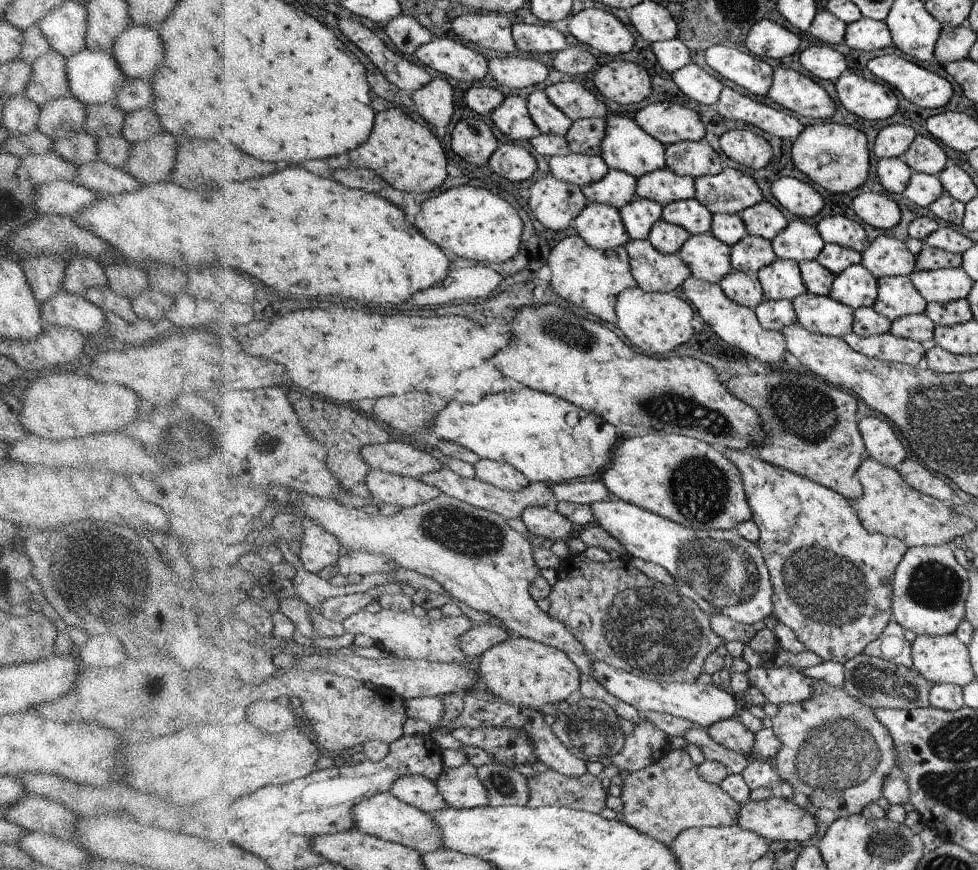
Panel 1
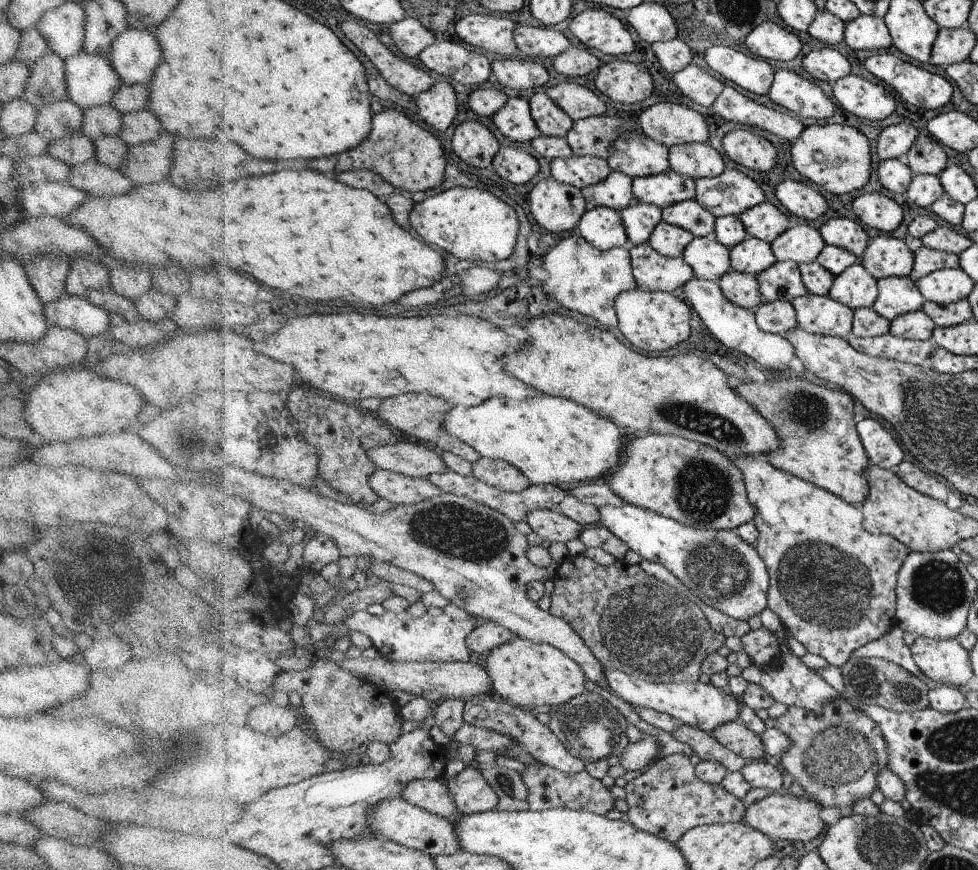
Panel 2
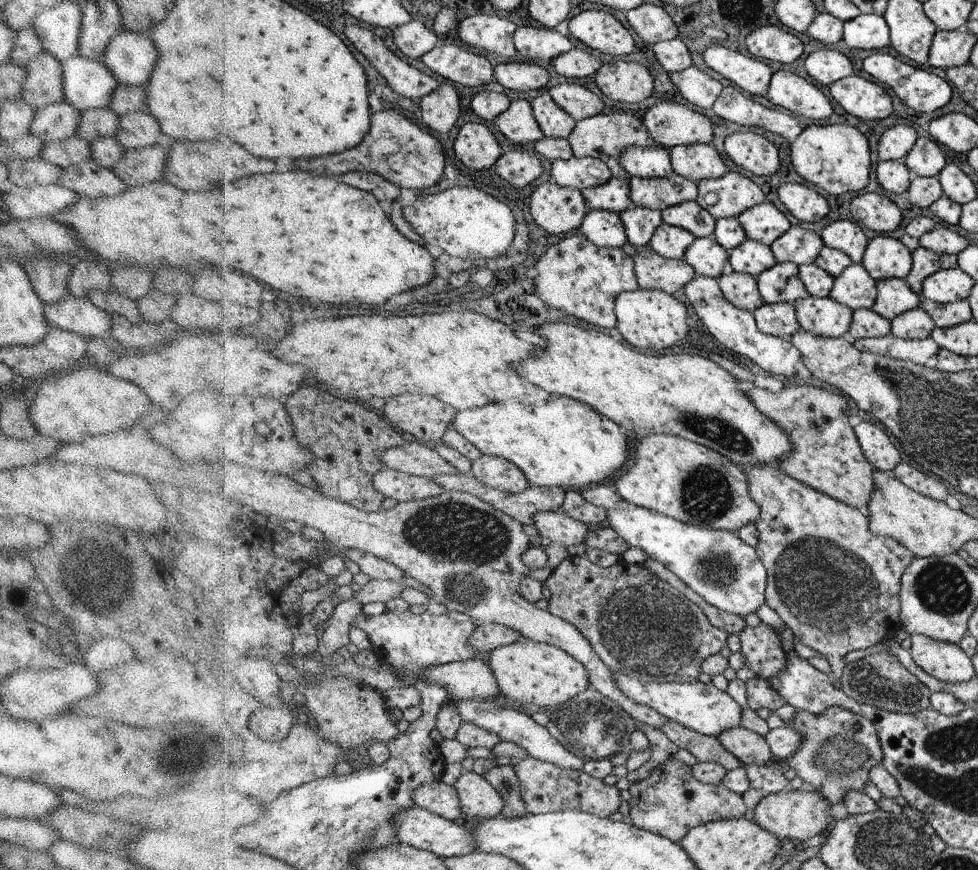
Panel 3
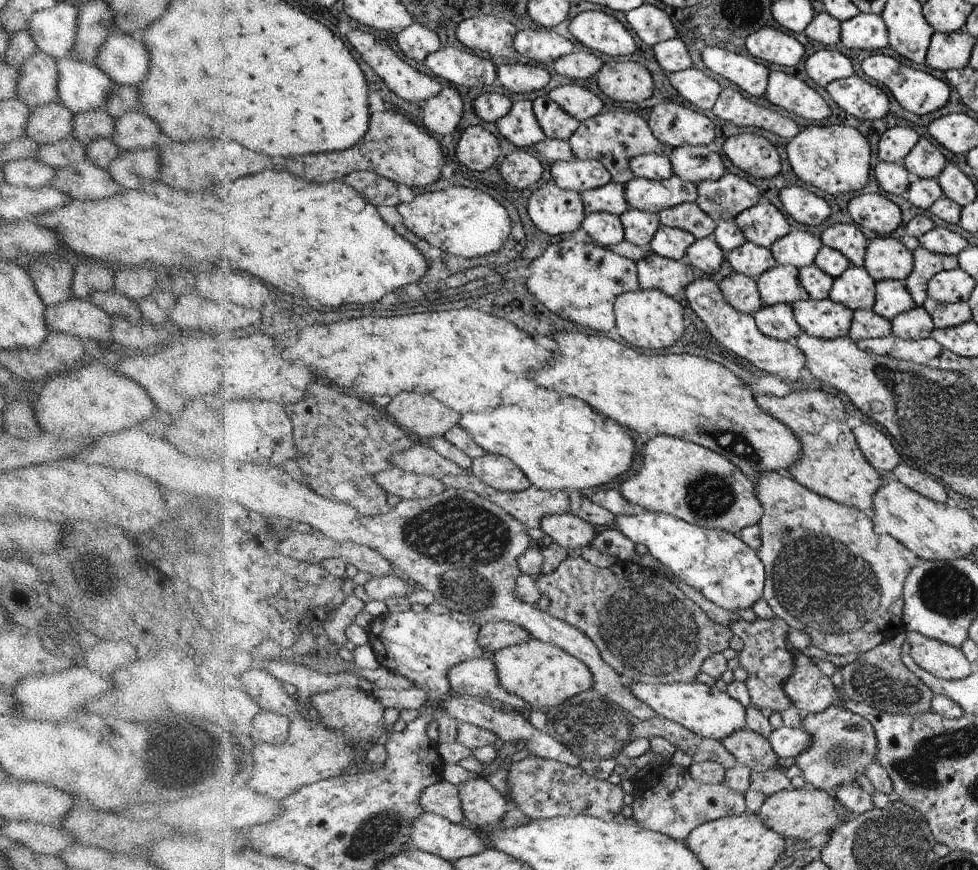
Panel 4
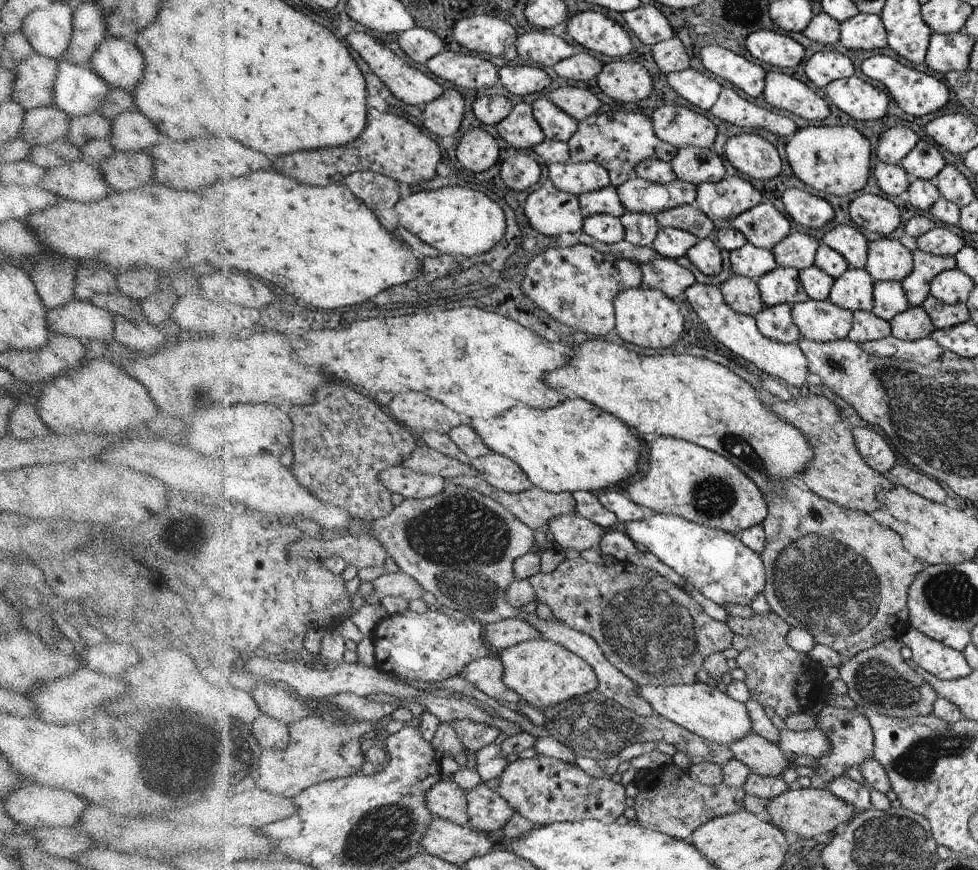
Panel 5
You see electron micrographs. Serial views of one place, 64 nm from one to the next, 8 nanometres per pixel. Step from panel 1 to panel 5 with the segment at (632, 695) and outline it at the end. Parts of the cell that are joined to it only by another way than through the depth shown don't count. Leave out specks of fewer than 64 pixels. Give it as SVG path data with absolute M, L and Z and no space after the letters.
M708 683L656 686L653 684L639 686L639 692L653 706L660 716L683 726L699 738L716 742L724 746L734 744L750 734L750 718L744 703L728 696L717 688L710 688Z

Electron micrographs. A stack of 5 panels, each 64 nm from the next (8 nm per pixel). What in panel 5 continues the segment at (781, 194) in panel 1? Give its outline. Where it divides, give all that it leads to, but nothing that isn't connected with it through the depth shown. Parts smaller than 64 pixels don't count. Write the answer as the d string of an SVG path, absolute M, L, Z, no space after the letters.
M790 188L782 196L785 210L794 222L808 229L822 228L826 222L834 218L834 210L826 200L800 190Z

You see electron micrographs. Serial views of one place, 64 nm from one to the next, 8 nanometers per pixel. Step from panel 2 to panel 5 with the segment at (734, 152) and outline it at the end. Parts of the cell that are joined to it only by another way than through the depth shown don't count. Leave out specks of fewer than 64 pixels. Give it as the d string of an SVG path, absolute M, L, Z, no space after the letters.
M742 133L728 138L724 154L738 172L756 180L772 180L782 170L776 148L755 133Z

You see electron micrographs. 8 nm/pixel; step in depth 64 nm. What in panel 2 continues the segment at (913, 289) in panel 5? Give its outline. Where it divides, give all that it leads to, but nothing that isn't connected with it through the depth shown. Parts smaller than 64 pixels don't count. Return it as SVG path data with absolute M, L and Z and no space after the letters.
M920 247L915 252L914 270L908 276L914 284L924 275L940 269L955 269L959 267L960 255Z

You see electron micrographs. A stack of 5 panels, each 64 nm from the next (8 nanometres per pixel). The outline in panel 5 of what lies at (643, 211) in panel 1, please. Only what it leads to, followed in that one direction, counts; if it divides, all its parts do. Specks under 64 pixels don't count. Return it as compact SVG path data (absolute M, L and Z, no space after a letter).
M626 212L620 217L626 229L626 239L634 246L650 247L659 234L659 221L653 213Z

